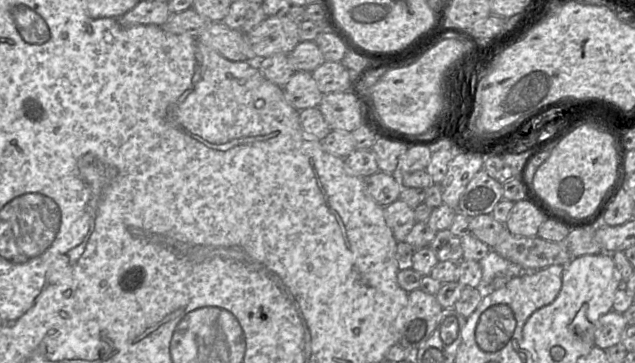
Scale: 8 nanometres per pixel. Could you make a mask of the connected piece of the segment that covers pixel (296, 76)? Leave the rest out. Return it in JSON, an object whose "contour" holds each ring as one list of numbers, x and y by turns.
{"contour":[[307,71,295,72,284,85,283,91,288,103,297,111,318,107,323,97,312,73]]}

